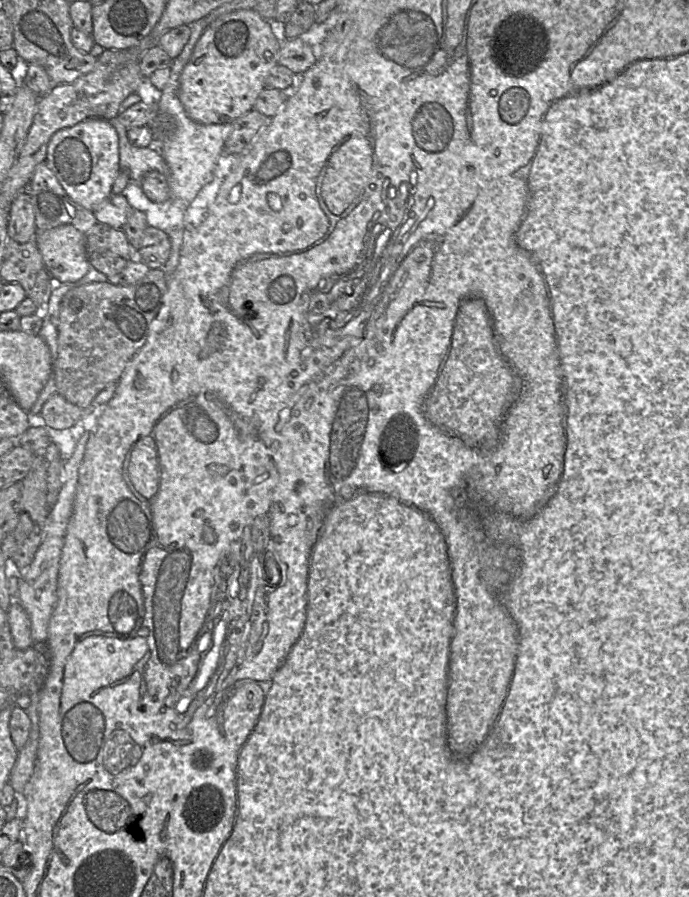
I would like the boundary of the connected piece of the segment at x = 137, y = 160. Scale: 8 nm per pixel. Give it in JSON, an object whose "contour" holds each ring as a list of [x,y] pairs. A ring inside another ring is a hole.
{"contour":[[[236,4],[225,5],[211,11],[207,16],[188,25],[191,28],[191,36],[181,54],[173,59],[171,75],[168,83],[162,90],[162,97],[158,103],[161,114],[168,114],[173,122],[167,137],[161,143],[161,154],[149,147],[136,147],[129,142],[127,129],[119,121],[118,117],[113,118],[110,123],[116,129],[119,137],[120,171],[129,176],[129,182],[141,185],[143,176],[151,171],[158,171],[167,179],[171,192],[171,199],[180,200],[187,210],[190,203],[197,196],[198,192],[214,178],[214,171],[219,157],[224,153],[224,143],[231,134],[232,124],[200,124],[191,120],[186,114],[178,97],[180,76],[190,60],[195,45],[204,30],[209,26],[212,19],[224,12],[236,9]]]}

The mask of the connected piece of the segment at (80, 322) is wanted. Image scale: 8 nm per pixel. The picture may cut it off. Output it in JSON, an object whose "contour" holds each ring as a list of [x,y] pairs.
{"contour":[[[149,269],[146,275],[131,285],[93,282],[70,289],[60,303],[58,324],[58,356],[53,362],[57,393],[76,406],[86,409],[108,384],[117,382],[128,362],[146,343],[149,326],[158,314],[167,291],[167,276],[161,269]]]}

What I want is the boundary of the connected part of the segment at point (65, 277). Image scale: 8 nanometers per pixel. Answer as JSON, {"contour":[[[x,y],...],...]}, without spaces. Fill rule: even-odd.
{"contour":[[[71,224],[44,231],[36,229],[36,244],[48,273],[56,283],[76,282],[87,274],[90,263],[86,252],[85,234]]]}

